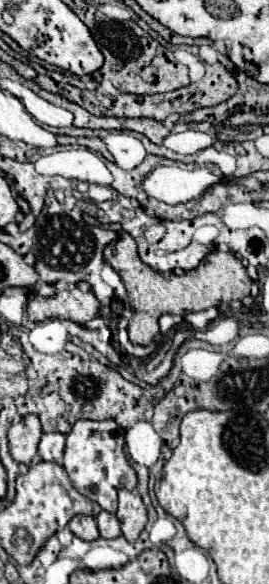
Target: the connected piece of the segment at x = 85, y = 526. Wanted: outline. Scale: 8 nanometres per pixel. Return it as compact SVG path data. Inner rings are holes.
M76 515L76 517L68 523L68 527L70 527L70 531L72 531L76 537L80 537L80 539L84 539L84 541L94 541L94 539L100 537L96 519L94 519L92 515Z

